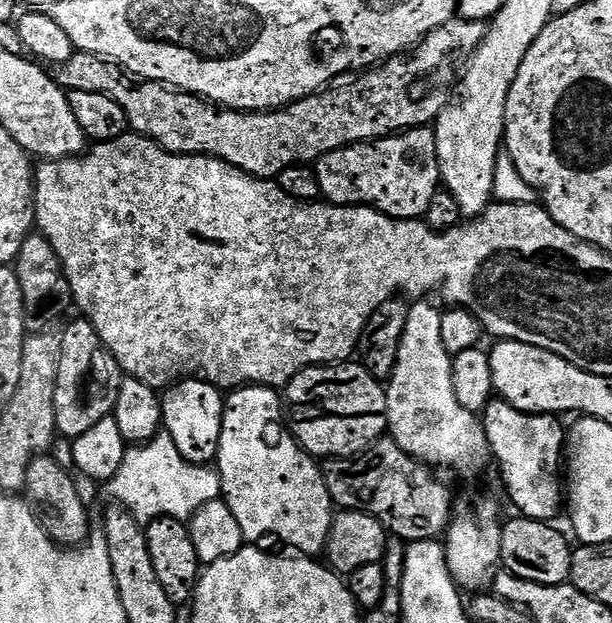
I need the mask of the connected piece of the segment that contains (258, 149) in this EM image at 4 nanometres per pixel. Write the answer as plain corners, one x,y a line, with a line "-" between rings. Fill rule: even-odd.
454,18
450,22
446,22
442,26
438,26
438,30
424,39
421,44
415,48
405,51
403,54
393,56
391,60
385,60
383,64
361,71
359,74
353,75
347,82
341,83
339,86
329,86
319,92
315,92
313,96
307,96
301,100
295,100
293,104
288,104
284,108
277,108
271,112
235,112
233,108
221,108
212,103
211,100
204,100
200,96
191,96
189,92
180,92
176,88
170,88
167,84
159,84
153,80
142,80
139,76
134,76
126,71
125,68
117,67
117,65
103,60
101,56
95,56
89,52
73,51
72,57
64,64
59,65
58,71
55,73
54,79
61,88
68,92
77,92
78,90
86,90
86,94
106,94
106,98
114,98
114,102
118,102
118,106
122,106
122,110
128,119
129,129
137,136
145,136
147,140
154,141
158,146
162,146
167,152
177,152
183,156
216,156
220,160
224,160
230,166
241,168
246,174
251,176
259,176
261,180
275,181
282,174
282,170
286,170
295,164
303,164
305,166
315,165
326,154
330,154
339,148
349,148
351,144
363,144
370,140
381,140
387,136
394,136
397,132
408,132
411,128
422,128
431,125
440,116
440,111
451,101
453,91
460,82
464,69
467,68
472,60
473,54
478,50
478,46
484,40
486,31
485,21
482,20
465,20
463,18

